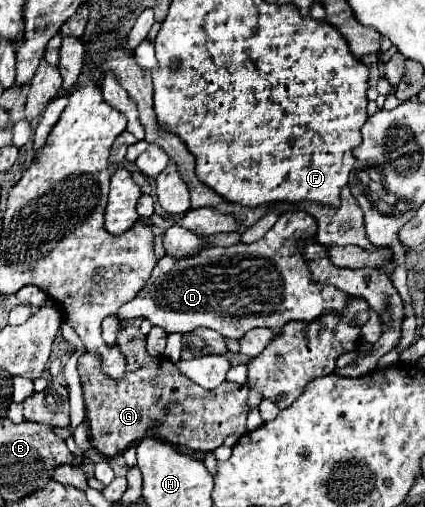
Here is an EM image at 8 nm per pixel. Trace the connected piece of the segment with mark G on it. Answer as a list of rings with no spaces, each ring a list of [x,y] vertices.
[[[136,326],[122,328],[116,344],[128,360],[126,376],[122,380],[104,376],[94,354],[82,354],[78,358],[78,372],[82,378],[86,420],[92,444],[104,456],[122,454],[128,446],[138,444],[146,436],[156,436],[190,450],[212,452],[224,442],[226,436],[246,434],[246,384],[222,382],[214,390],[200,388],[184,374],[180,374],[176,364],[166,356],[150,356],[146,352],[146,336]]]

